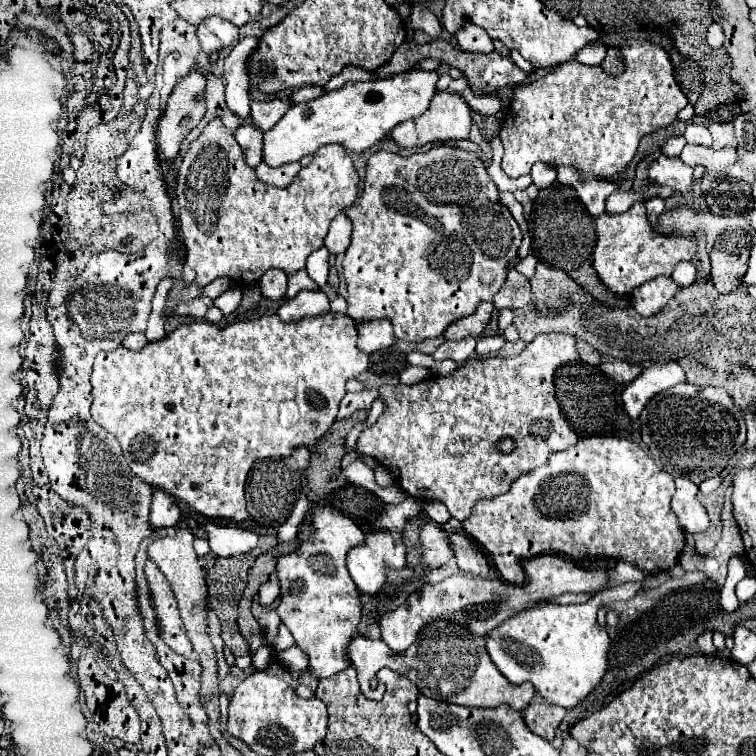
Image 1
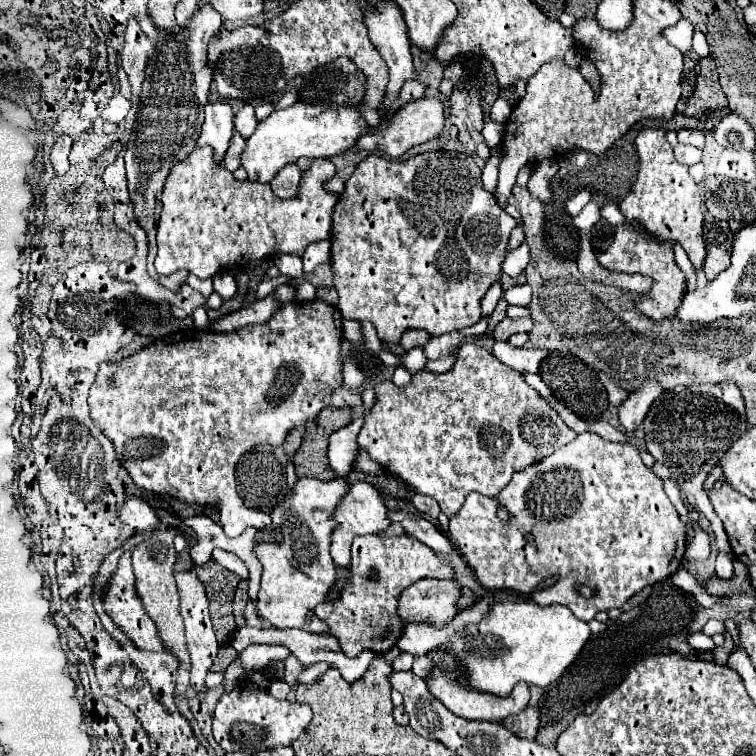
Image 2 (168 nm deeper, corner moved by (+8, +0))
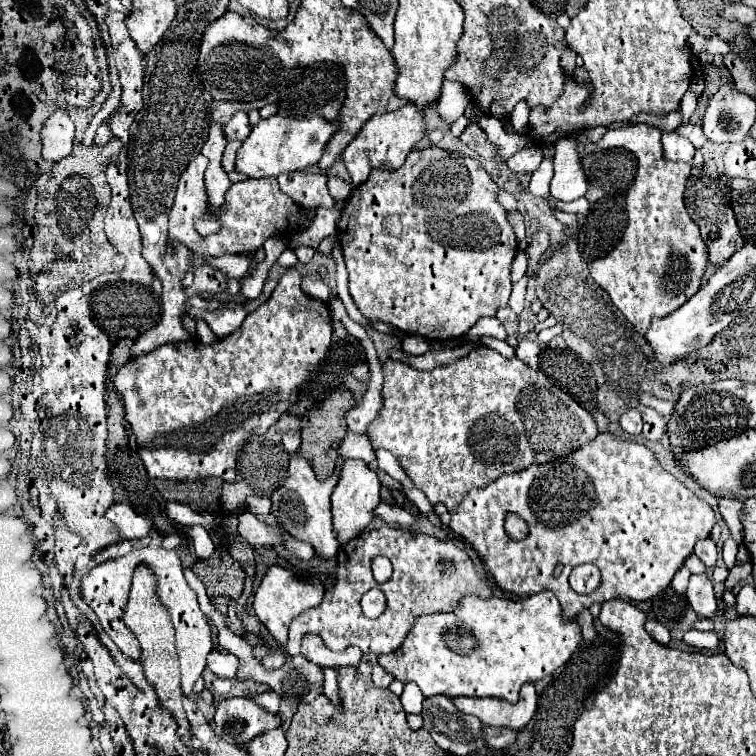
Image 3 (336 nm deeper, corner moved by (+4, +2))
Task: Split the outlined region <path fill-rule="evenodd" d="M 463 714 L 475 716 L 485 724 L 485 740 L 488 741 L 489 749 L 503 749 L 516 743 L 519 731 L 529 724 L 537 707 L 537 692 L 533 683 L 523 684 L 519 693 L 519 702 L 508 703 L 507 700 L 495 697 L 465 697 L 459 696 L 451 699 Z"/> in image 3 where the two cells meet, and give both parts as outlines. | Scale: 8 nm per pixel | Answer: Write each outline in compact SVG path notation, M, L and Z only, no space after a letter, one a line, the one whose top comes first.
M533 683L523 684L519 693L519 702L508 703L495 697L465 697L451 699L463 714L475 716L485 726L508 727L521 730L529 724L537 707L537 692Z
M485 726L485 740L489 749L503 749L516 743L519 730L508 727Z

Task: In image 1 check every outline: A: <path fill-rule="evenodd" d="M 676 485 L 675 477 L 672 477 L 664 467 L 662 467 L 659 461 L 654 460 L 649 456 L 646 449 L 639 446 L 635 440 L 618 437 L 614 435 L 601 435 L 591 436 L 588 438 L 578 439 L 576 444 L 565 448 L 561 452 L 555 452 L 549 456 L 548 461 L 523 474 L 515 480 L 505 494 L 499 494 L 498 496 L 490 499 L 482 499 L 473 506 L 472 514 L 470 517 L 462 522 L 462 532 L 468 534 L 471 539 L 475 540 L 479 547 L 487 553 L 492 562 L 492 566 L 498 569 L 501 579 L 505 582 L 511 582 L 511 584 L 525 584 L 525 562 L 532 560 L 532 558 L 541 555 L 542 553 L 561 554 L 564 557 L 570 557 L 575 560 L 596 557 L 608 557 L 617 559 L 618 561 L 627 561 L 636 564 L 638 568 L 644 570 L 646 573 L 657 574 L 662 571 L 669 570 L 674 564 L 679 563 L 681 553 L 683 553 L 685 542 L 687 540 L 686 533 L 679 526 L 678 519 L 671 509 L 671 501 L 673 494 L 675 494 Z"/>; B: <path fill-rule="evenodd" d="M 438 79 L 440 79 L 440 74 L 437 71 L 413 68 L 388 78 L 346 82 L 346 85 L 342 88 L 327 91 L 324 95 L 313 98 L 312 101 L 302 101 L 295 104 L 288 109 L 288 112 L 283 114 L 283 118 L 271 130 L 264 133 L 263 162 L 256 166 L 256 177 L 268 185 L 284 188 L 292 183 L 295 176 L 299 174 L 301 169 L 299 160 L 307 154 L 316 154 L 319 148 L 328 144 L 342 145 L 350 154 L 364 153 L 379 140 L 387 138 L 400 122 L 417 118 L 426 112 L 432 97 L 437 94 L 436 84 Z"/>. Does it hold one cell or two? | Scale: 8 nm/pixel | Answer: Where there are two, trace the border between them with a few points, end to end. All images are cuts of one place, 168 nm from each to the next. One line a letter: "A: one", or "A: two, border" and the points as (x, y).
A: one
B: two, border (298, 161), (290, 161), (277, 166), (269, 165), (265, 161), (263, 162)

